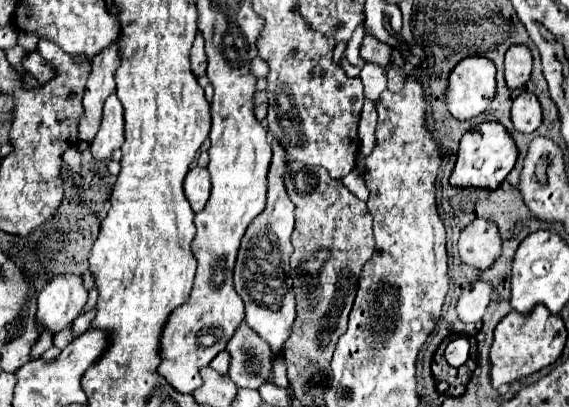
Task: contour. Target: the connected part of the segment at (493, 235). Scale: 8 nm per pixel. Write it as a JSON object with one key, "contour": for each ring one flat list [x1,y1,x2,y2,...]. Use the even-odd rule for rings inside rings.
{"contour":[[474,220,460,232,458,252,464,264,470,264,478,270,488,270,496,258,500,258,500,234,498,226,492,220]]}

